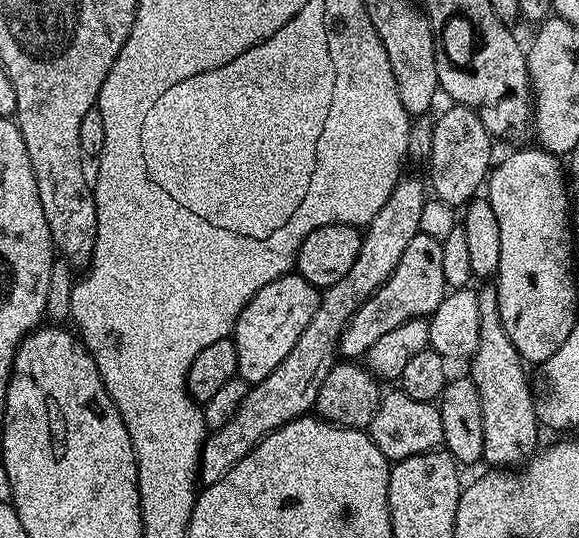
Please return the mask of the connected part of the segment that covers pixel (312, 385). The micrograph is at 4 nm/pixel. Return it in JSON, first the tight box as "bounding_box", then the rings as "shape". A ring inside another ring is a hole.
{"bounding_box":[198,177,426,486],"shape":[[[401,177],[394,192],[390,192],[390,200],[386,200],[386,204],[378,208],[378,216],[366,224],[358,260],[354,260],[350,272],[346,272],[338,284],[323,291],[314,320],[306,324],[306,332],[298,336],[298,344],[290,348],[290,356],[286,356],[286,360],[282,360],[282,364],[278,364],[266,380],[255,383],[249,389],[242,404],[238,404],[238,412],[234,412],[229,422],[205,437],[198,471],[199,481],[204,486],[222,480],[222,476],[226,476],[226,472],[247,456],[266,435],[273,434],[295,418],[305,417],[315,407],[318,388],[322,388],[322,380],[326,380],[330,368],[338,361],[340,334],[346,324],[354,312],[358,312],[358,308],[362,308],[362,304],[366,304],[378,288],[382,288],[394,268],[398,268],[398,260],[402,260],[402,252],[406,252],[410,240],[420,233],[419,220],[426,201],[426,182],[421,178]]]}

